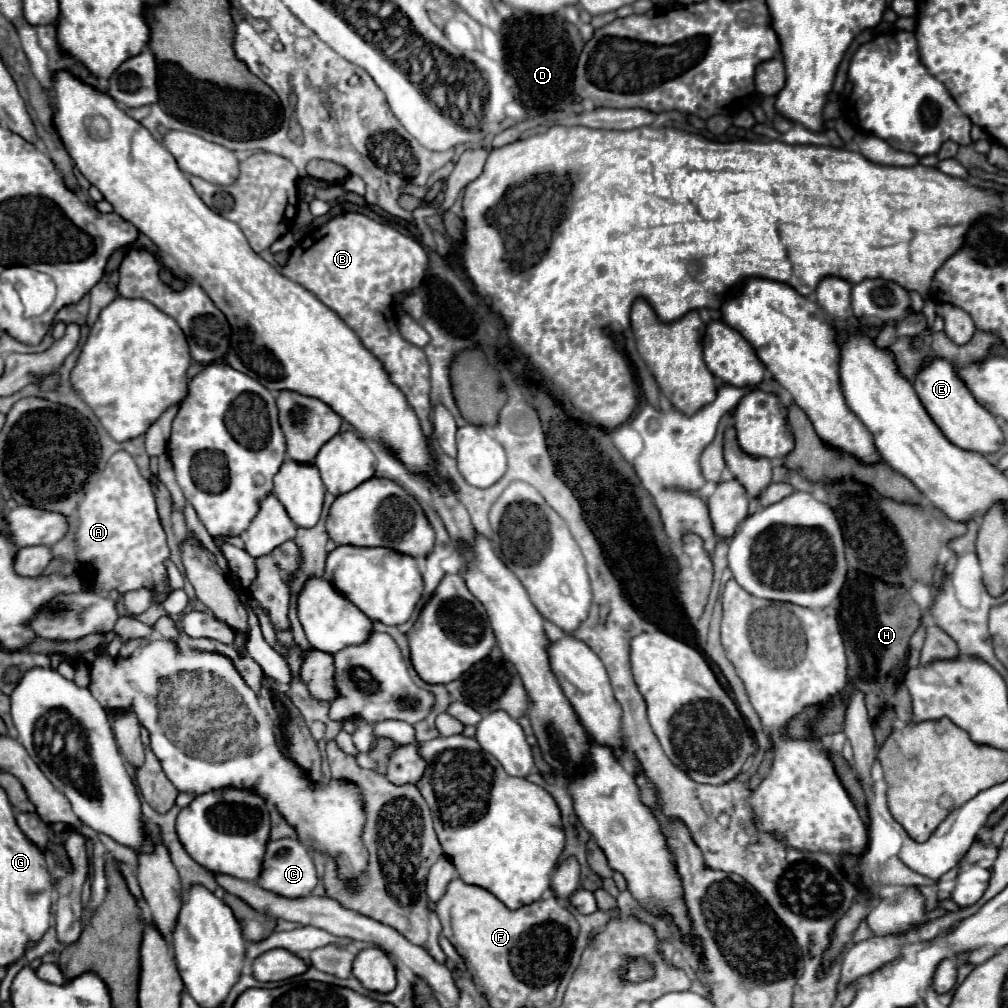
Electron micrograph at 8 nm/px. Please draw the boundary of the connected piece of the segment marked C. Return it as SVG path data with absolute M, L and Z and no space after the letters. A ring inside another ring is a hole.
M282 838L282 840L272 840L268 842L266 856L264 856L264 868L258 878L258 884L274 894L288 896L288 898L300 898L306 896L314 890L318 884L318 874L314 868L314 860L308 852L308 848L294 838Z

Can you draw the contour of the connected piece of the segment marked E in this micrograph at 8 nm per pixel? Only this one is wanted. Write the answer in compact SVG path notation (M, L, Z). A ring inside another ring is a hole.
M934 356L914 380L914 390L918 398L922 400L926 412L932 416L932 420L938 424L938 428L944 432L944 436L956 444L962 450L974 450L980 454L990 454L1000 450L1002 446L1002 430L996 422L996 418L976 402L964 380L958 376L958 368L954 362Z

